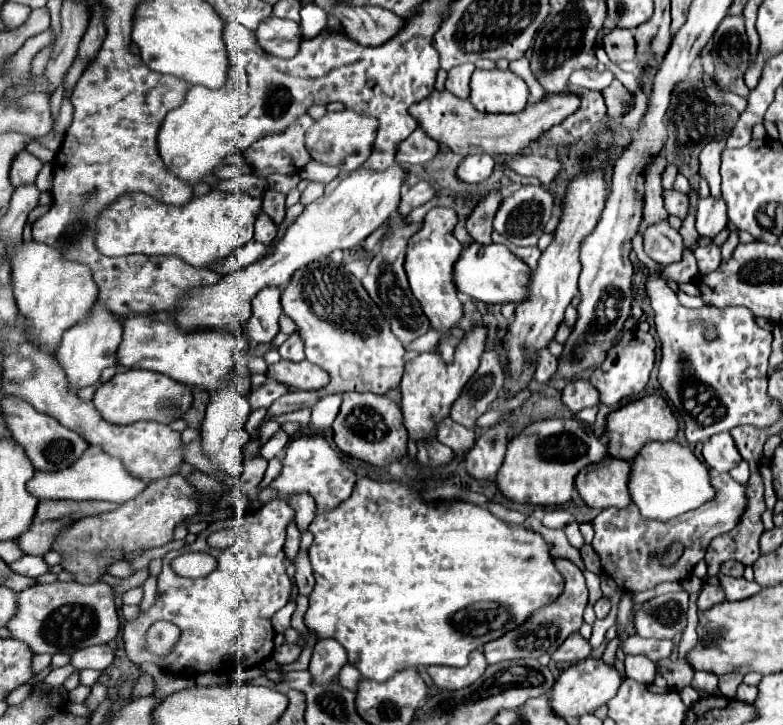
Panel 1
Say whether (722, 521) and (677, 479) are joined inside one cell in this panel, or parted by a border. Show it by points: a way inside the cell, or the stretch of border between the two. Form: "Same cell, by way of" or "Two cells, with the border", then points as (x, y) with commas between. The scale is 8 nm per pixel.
Two cells, with the border (665, 522), (688, 512), (697, 511), (700, 509), (700, 506), (715, 501), (718, 491), (717, 487), (711, 483), (710, 470)

